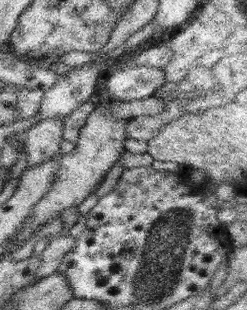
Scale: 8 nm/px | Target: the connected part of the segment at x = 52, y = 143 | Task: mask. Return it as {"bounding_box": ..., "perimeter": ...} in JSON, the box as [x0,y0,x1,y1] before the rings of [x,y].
{"bounding_box":[23,117,63,168],"perimeter":[[[63,117],[41,119],[23,131],[27,168],[60,153]]]}

